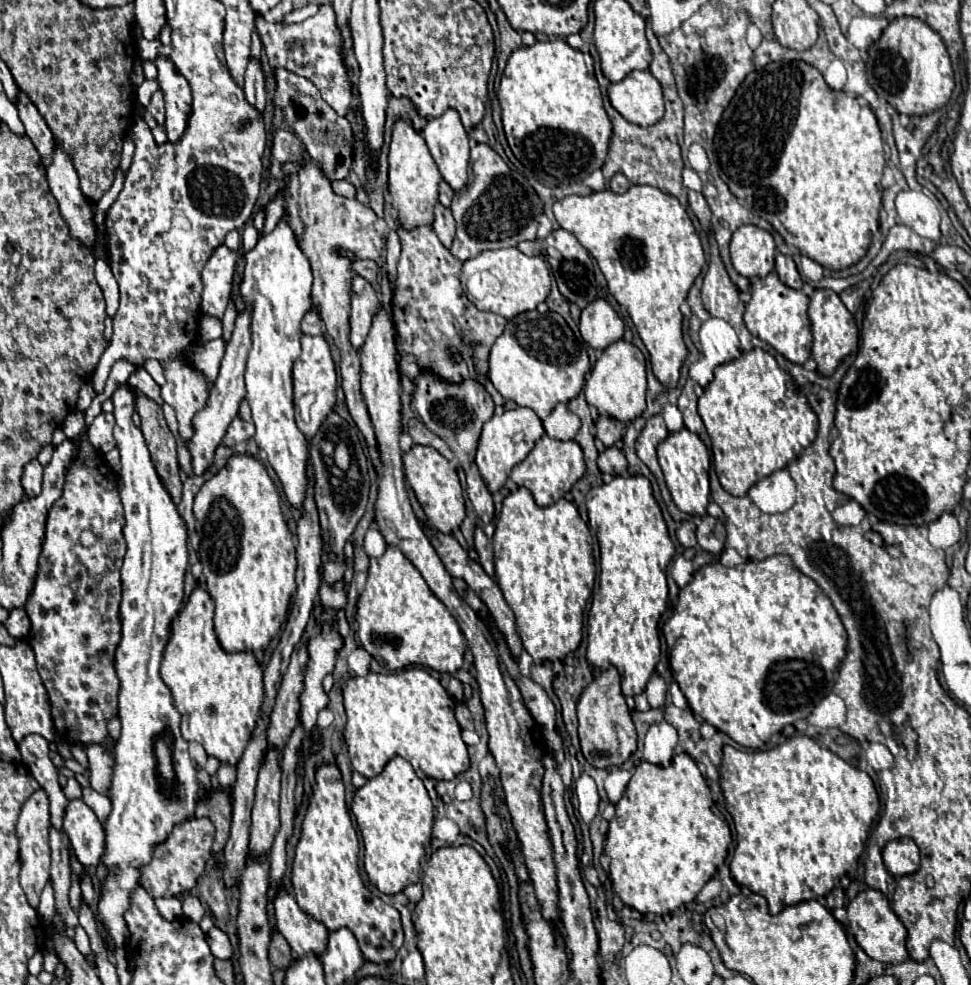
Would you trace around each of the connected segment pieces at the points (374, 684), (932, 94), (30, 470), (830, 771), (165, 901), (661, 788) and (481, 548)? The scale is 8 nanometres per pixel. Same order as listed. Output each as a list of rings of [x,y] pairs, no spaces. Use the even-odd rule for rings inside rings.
[[[405,668],[395,674],[351,678],[343,688],[347,722],[343,740],[353,768],[365,776],[377,776],[393,756],[408,760],[417,776],[450,781],[467,770],[469,754],[455,720],[455,700],[437,678],[421,668]]]
[[[895,18],[883,30],[881,38],[867,52],[869,84],[877,94],[885,94],[885,100],[907,116],[925,116],[943,108],[955,88],[953,68],[947,48],[937,32],[917,18]]]
[[[31,460],[29,464],[25,464],[23,478],[21,478],[25,496],[35,498],[41,494],[41,478],[43,478],[43,466],[37,460]]]
[[[793,736],[787,742],[771,748],[771,750],[749,750],[747,752],[747,750],[737,750],[733,746],[723,746],[723,762],[721,762],[719,770],[721,770],[719,784],[721,784],[723,796],[725,796],[725,806],[727,806],[727,812],[733,816],[735,830],[737,830],[737,848],[735,848],[735,856],[731,860],[731,876],[737,884],[749,888],[755,894],[761,894],[769,902],[771,914],[779,914],[783,908],[799,904],[803,900],[817,900],[817,898],[825,896],[841,880],[841,876],[845,876],[849,870],[853,870],[857,866],[857,860],[865,848],[865,840],[869,836],[869,828],[871,828],[875,816],[879,814],[879,796],[877,796],[875,784],[869,778],[869,774],[847,764],[831,750],[821,748],[809,736]]]
[[[155,898],[155,908],[169,922],[175,920],[175,918],[179,918],[183,914],[179,898]]]
[[[677,754],[669,768],[641,762],[635,768],[625,796],[615,804],[615,818],[609,822],[605,840],[605,854],[609,856],[609,878],[613,892],[625,906],[639,914],[669,914],[681,906],[691,904],[699,890],[713,878],[717,868],[725,862],[727,848],[731,844],[731,830],[725,816],[711,800],[711,792],[689,754]]]
[[[477,526],[477,530],[475,530],[475,550],[479,554],[479,564],[493,578],[495,576],[495,568],[493,568],[493,544],[483,534],[483,528],[481,526]]]

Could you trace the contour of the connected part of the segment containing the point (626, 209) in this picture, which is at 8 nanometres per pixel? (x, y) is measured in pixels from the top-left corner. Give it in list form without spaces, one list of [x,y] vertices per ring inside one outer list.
[[[631,186],[625,194],[603,190],[589,196],[565,196],[553,204],[553,214],[559,226],[571,232],[597,260],[609,292],[627,308],[649,352],[657,380],[663,386],[675,388],[687,356],[679,306],[705,266],[703,246],[685,208],[673,194],[661,188]]]

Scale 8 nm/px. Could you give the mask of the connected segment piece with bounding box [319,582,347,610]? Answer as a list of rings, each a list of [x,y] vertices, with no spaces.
[[[321,582],[319,598],[323,598],[323,602],[331,602],[331,606],[335,606],[335,610],[341,610],[347,604],[347,596],[343,592],[343,582],[339,582],[339,586],[335,586],[335,590],[323,590],[323,582]]]

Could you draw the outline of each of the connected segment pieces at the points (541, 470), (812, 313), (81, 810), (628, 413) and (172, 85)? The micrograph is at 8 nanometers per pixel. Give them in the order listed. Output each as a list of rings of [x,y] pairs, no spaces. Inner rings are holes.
[[[545,434],[535,444],[535,448],[527,454],[527,458],[511,470],[511,480],[517,486],[529,488],[539,506],[551,506],[559,498],[563,498],[583,474],[585,474],[585,460],[583,460],[581,446],[575,440],[563,442],[563,440],[553,440]]]
[[[815,290],[809,304],[809,320],[811,320],[811,332],[813,332],[811,356],[817,362],[817,372],[823,376],[831,376],[839,366],[839,362],[857,350],[859,330],[857,330],[855,318],[833,290]]]
[[[71,800],[67,806],[67,814],[63,820],[63,830],[69,836],[71,848],[75,850],[75,856],[83,866],[97,866],[99,864],[99,854],[103,854],[103,824],[95,816],[95,812],[83,802],[83,800]]]
[[[619,340],[599,354],[599,360],[595,362],[585,384],[585,400],[589,406],[595,406],[601,416],[609,416],[619,422],[631,422],[645,410],[645,390],[645,358],[641,350],[627,340]]]
[[[155,58],[153,64],[159,70],[159,86],[165,96],[165,130],[171,142],[177,142],[183,136],[187,126],[187,114],[191,112],[191,88],[189,82],[167,62],[167,58]]]

